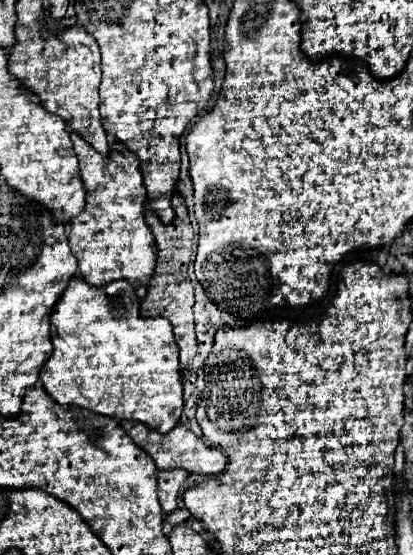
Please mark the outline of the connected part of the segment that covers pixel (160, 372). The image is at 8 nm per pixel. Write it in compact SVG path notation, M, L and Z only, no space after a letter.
M75 275L71 277L65 293L61 295L61 299L57 301L57 305L53 307L53 315L51 315L51 341L53 341L53 355L49 357L49 361L43 365L41 371L41 383L45 387L45 391L61 405L77 405L77 407L85 407L93 413L99 415L107 415L113 417L117 421L121 419L129 419L129 421L139 421L145 423L147 427L159 431L159 433L167 433L171 431L181 417L183 411L183 381L181 381L181 371L179 371L179 347L173 339L173 331L171 331L171 323L163 317L155 317L155 319L143 319L139 315L139 297L135 293L135 287L127 281L115 281L115 283L107 283L107 287L91 287L83 277Z

